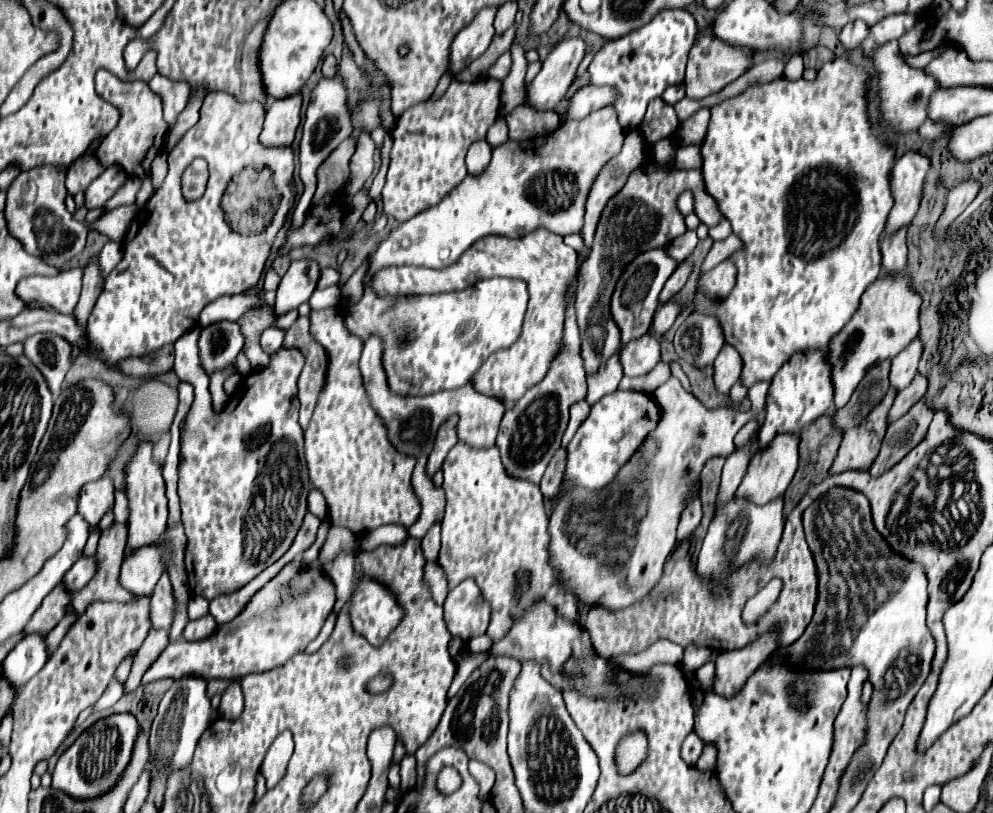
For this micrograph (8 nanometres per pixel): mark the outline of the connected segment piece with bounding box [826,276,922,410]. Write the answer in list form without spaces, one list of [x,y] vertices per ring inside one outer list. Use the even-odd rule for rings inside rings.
[[[880,276],[874,284],[868,286],[852,320],[826,346],[826,358],[832,368],[836,410],[848,404],[852,392],[868,372],[868,366],[874,366],[886,358],[894,358],[918,336],[920,302],[920,296],[908,288],[904,276]]]

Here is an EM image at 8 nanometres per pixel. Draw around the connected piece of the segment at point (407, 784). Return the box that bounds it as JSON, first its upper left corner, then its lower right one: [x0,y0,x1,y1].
[400,756,416,794]

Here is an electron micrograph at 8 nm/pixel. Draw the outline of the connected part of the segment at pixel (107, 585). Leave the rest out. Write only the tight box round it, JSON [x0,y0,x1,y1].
[72,522,136,612]

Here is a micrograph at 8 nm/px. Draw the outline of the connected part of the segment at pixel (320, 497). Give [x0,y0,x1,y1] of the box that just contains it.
[308,488,328,518]

